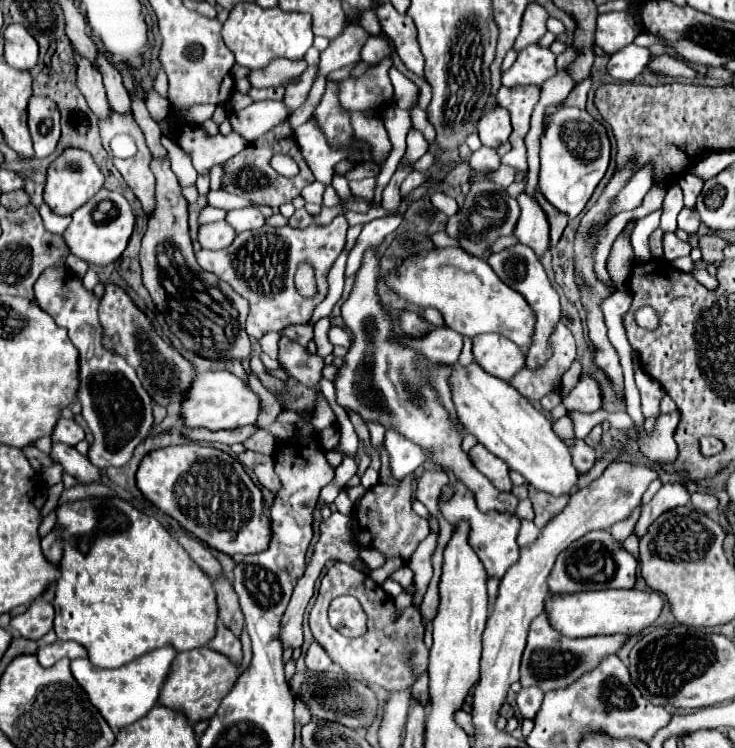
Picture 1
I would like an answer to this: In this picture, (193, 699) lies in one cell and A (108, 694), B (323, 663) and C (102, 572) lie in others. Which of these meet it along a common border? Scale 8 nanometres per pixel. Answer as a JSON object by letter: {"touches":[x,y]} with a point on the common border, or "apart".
{"A":{"touches":[166,678]},"B":"apart","C":{"touches":[192,648]}}

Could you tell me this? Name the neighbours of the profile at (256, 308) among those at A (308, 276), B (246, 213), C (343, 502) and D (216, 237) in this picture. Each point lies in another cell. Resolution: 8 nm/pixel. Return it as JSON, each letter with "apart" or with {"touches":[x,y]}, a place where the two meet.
{"A":{"touches":[314,275]},"B":{"touches":[250,228]},"C":"apart","D":{"touches":[220,248]}}

